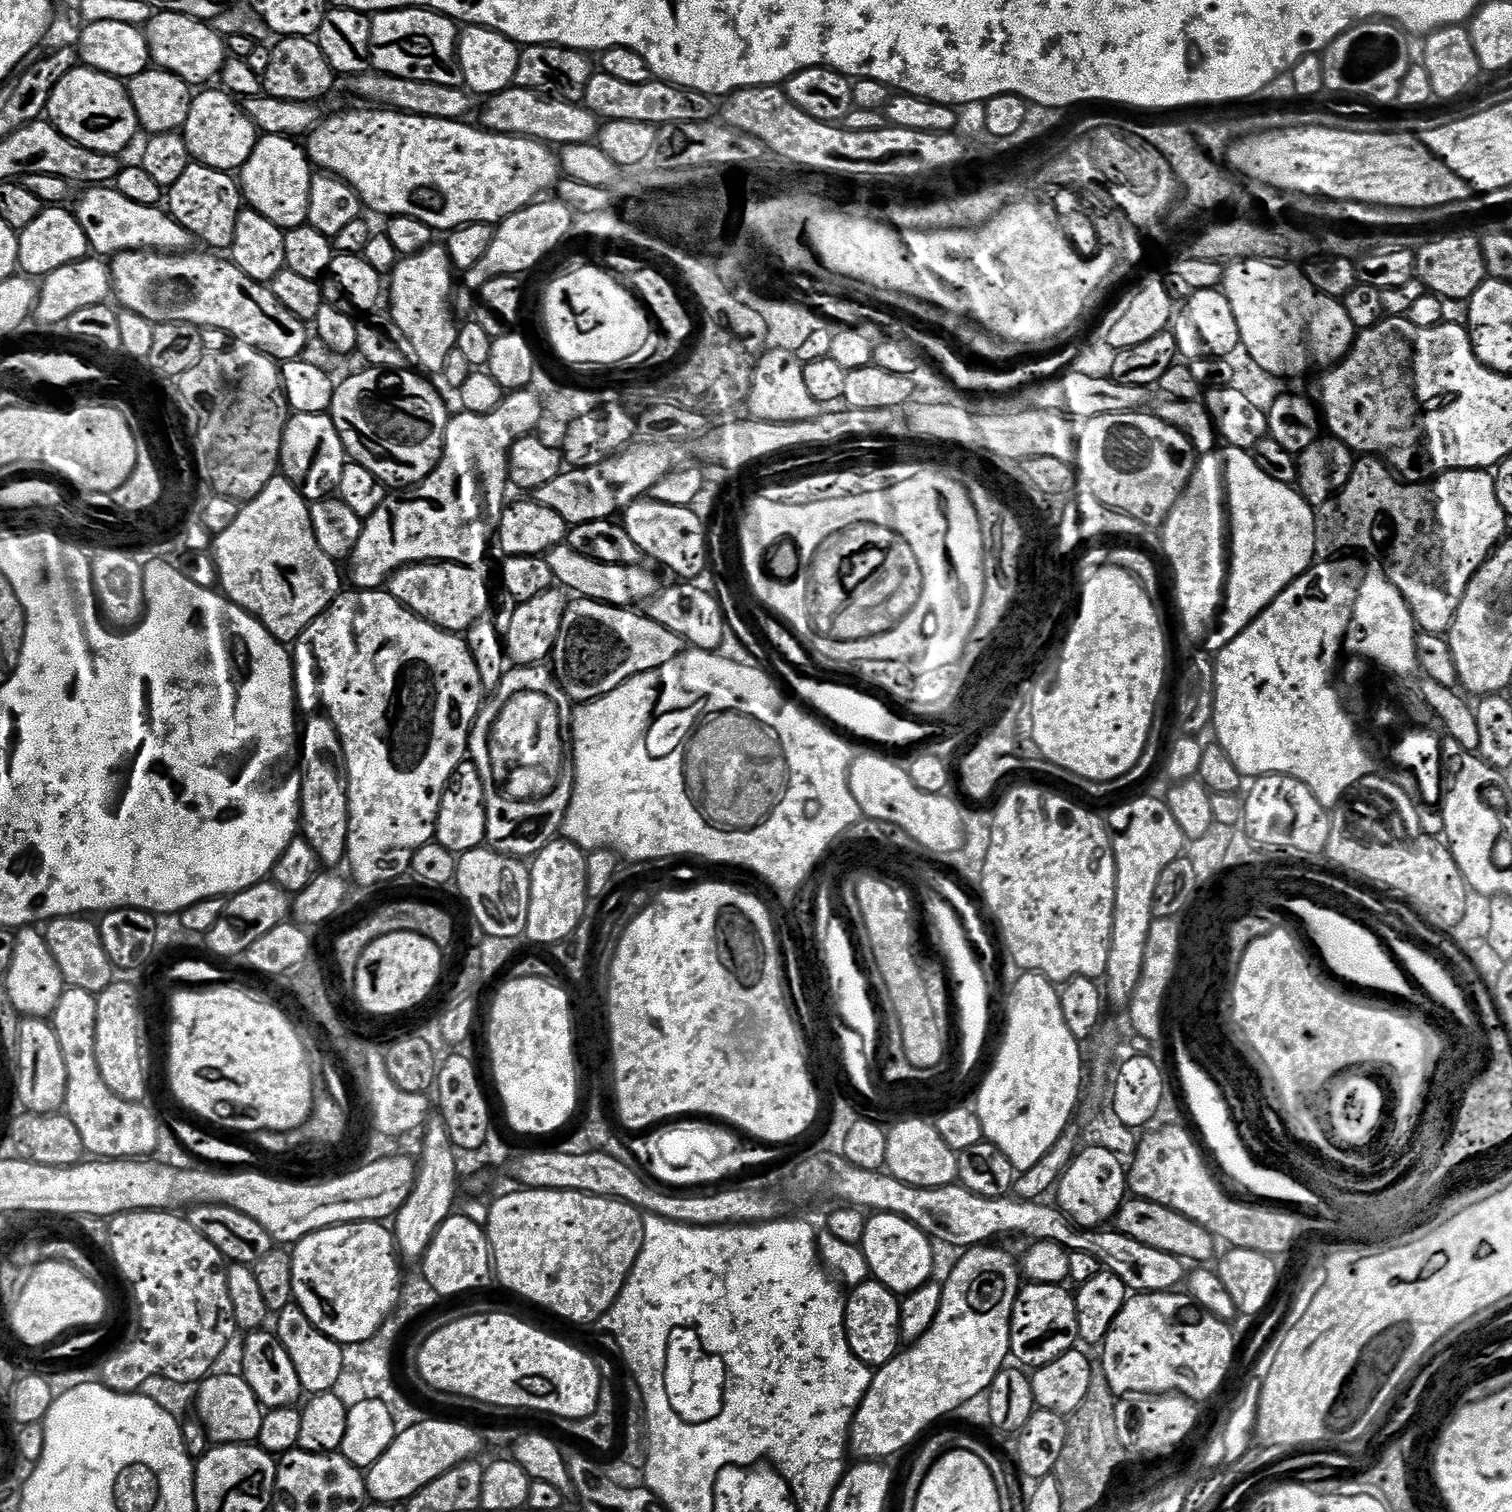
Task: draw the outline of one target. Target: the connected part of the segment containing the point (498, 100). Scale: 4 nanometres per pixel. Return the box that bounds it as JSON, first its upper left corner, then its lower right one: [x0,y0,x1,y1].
[479,86,602,146]

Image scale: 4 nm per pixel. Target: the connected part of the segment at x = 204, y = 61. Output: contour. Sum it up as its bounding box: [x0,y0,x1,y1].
[143,11,230,86]

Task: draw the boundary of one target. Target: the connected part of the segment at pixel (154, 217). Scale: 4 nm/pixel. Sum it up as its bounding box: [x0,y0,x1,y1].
[74,186,194,258]

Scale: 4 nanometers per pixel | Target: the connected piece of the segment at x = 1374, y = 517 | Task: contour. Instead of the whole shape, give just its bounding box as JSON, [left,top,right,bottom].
[1316,458,1510,636]

